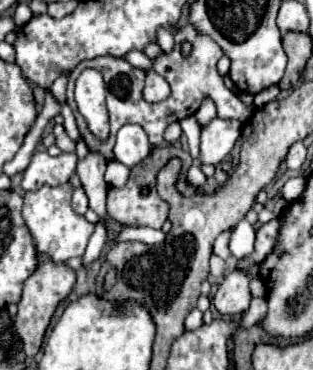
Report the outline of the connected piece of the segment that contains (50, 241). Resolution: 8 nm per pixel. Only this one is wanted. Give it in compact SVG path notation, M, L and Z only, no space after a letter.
M28 191L24 195L22 217L32 233L38 251L50 255L56 263L68 261L70 257L82 257L88 239L94 233L94 225L88 223L84 217L74 215L74 209L70 205L38 205L38 191Z

